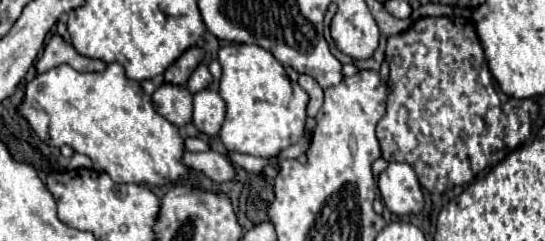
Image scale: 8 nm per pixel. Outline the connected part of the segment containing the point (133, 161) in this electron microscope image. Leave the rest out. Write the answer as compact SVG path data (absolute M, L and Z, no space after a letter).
M62 64L44 74L36 74L26 84L24 100L16 106L16 110L28 120L30 128L42 142L58 148L64 144L72 146L74 152L92 160L94 170L110 174L114 182L144 182L162 186L168 182L180 182L188 176L188 168L180 162L184 152L184 138L180 136L178 128L154 110L152 100L148 94L144 94L140 82L126 78L120 64L106 64L104 72L76 72L68 64Z

